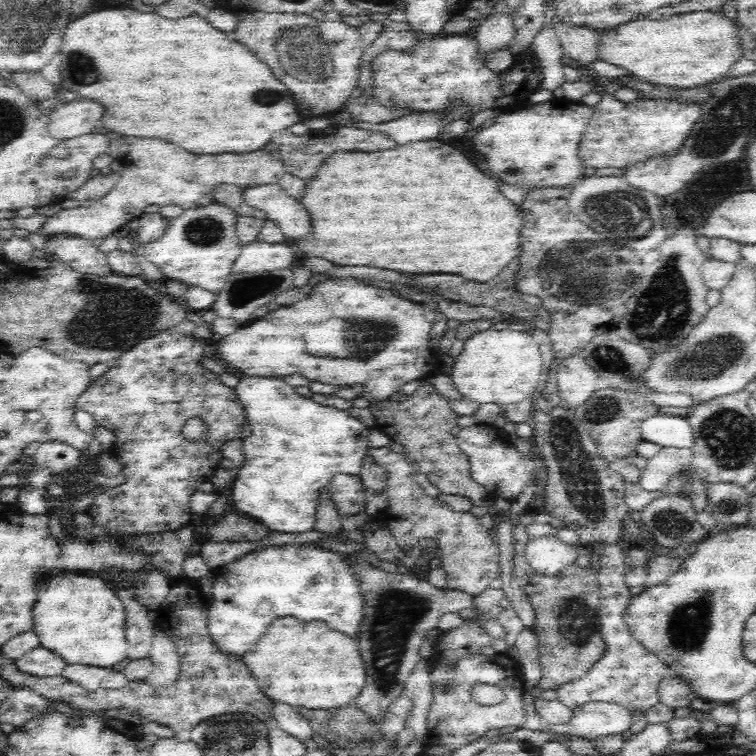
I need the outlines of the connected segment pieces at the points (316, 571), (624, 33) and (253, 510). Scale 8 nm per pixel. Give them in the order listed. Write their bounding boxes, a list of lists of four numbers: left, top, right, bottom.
[[208,544,364,658],[598,11,743,88],[230,376,370,534]]

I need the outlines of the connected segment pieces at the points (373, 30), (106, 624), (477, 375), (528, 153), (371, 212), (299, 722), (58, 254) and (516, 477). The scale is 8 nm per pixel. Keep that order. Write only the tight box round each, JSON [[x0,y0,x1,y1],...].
[[231,11,384,121],[34,573,127,669],[450,325,541,408],[472,103,593,190],[291,138,522,283],[272,704,318,750],[43,234,113,274],[455,423,537,501]]

